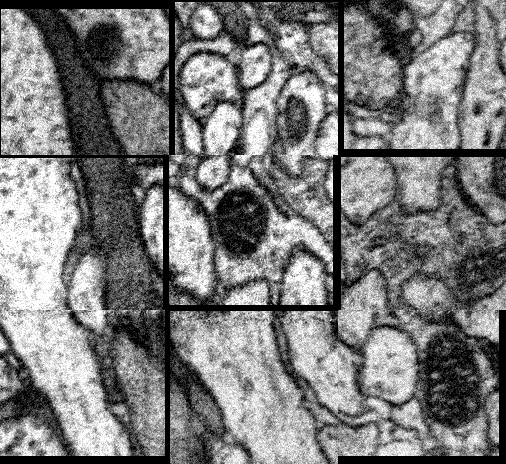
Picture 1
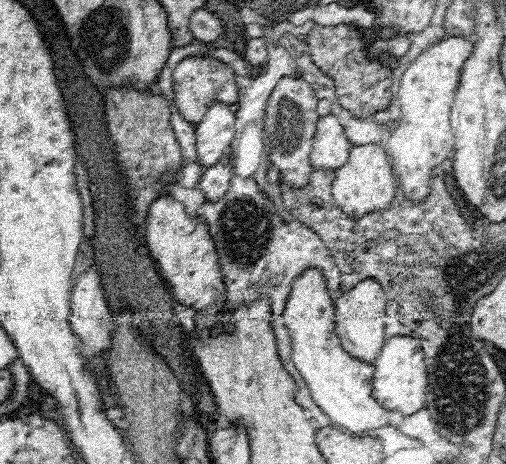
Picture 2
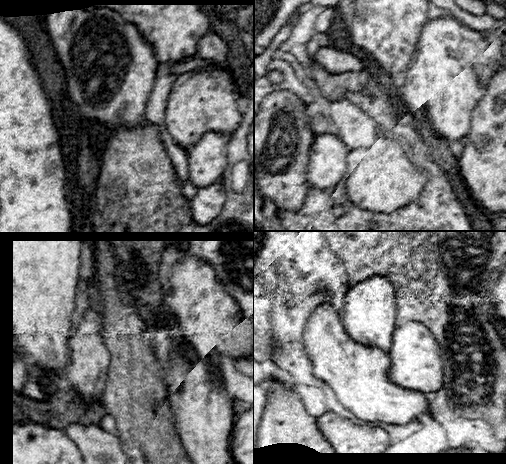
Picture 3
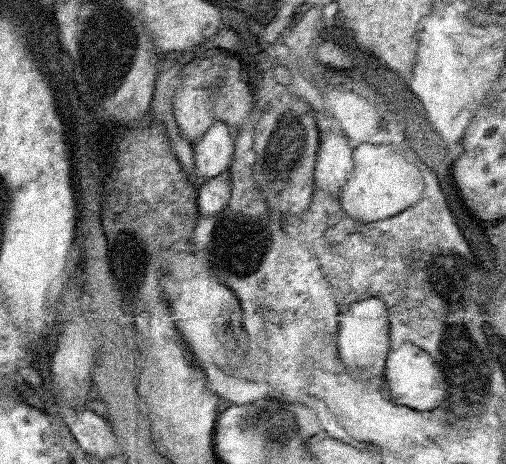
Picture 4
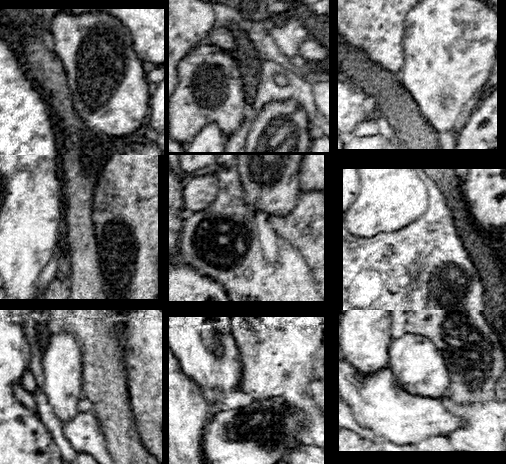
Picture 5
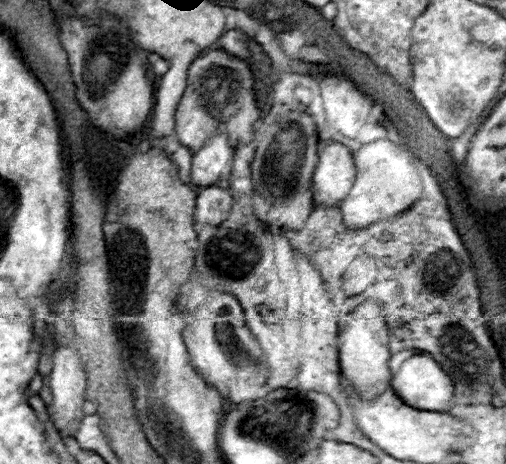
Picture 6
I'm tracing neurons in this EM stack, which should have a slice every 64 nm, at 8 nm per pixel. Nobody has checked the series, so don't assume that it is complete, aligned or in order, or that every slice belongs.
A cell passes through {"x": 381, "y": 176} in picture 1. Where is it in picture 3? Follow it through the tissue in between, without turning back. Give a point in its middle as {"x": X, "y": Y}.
{"x": 384, "y": 178}

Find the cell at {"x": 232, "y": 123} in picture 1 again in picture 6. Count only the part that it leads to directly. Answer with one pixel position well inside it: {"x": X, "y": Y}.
{"x": 215, "y": 163}

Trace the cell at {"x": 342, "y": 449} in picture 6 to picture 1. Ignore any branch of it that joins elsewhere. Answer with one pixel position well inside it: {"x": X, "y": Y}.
{"x": 351, "y": 450}

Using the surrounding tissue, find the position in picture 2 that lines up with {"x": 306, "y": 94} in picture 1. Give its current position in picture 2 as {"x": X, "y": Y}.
{"x": 300, "y": 92}

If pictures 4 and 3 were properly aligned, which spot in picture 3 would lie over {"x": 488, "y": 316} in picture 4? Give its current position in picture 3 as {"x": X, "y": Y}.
{"x": 495, "y": 298}

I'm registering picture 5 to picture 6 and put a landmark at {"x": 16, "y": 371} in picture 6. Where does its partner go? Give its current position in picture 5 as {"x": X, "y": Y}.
{"x": 9, "y": 371}

